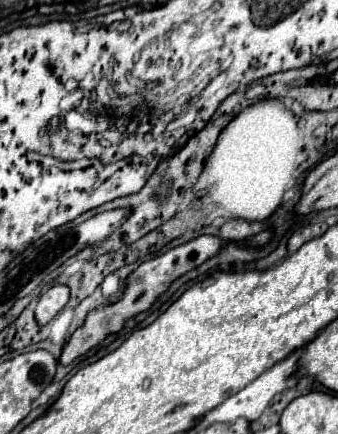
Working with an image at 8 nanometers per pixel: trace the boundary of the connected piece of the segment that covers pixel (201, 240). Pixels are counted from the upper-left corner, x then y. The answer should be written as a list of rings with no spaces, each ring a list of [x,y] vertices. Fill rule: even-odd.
[[[197,236],[193,238],[191,242],[185,242],[181,246],[175,246],[171,250],[167,250],[165,254],[159,254],[151,260],[145,260],[137,266],[137,270],[133,270],[127,280],[125,280],[125,290],[121,294],[121,298],[113,304],[105,304],[105,306],[99,306],[95,310],[91,310],[85,318],[85,322],[71,334],[71,338],[65,342],[63,346],[63,352],[61,352],[61,358],[59,358],[59,364],[67,366],[71,362],[75,362],[77,358],[83,358],[87,356],[93,348],[99,348],[103,344],[105,338],[109,338],[111,334],[119,334],[125,324],[135,318],[137,314],[141,312],[147,312],[157,300],[161,294],[167,292],[167,288],[177,280],[181,278],[185,272],[201,266],[205,260],[213,258],[221,248],[223,248],[225,240],[221,240],[219,236]]]

